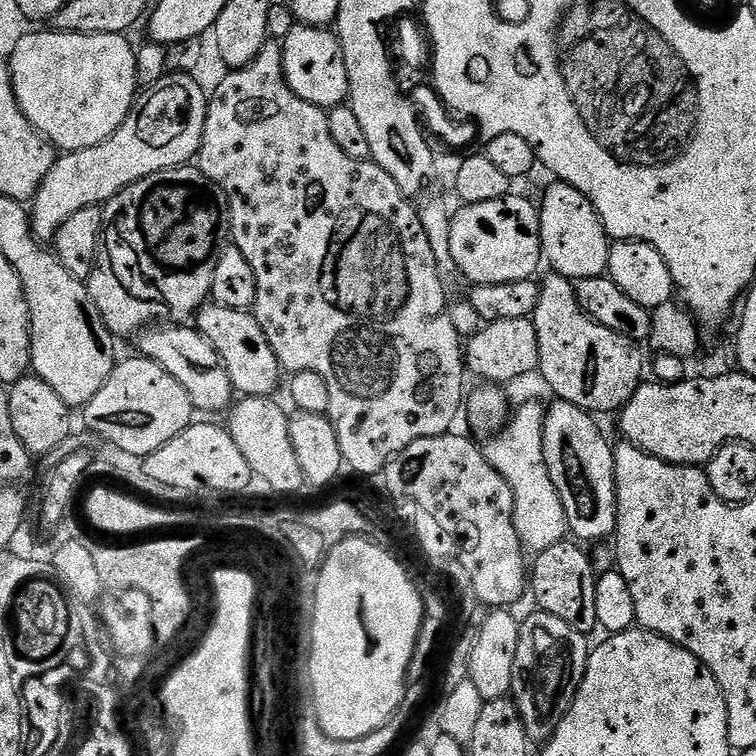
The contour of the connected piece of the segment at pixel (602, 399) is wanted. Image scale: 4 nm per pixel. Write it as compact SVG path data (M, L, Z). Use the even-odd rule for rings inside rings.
M548 274L545 280L539 281L539 285L538 302L530 319L538 334L538 372L539 375L544 375L545 382L552 387L551 395L593 414L619 413L620 409L625 408L630 402L630 398L645 379L646 360L644 364L644 356L640 353L641 345L614 330L606 330L606 326L602 326L597 320L591 320L578 302L575 283L567 280L565 276Z

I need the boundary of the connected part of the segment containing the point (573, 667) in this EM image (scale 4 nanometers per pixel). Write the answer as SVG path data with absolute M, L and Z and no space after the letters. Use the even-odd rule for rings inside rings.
M539 610L521 624L510 698L516 703L522 726L526 726L526 734L533 745L547 742L570 710L586 674L590 651L588 640L585 633L574 630L574 626L566 626L562 618L554 618L554 614Z

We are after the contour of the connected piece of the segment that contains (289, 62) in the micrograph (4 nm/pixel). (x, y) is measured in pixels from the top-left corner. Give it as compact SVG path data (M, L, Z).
M297 23L282 40L282 66L286 82L298 98L325 110L337 108L347 101L346 62L335 31Z

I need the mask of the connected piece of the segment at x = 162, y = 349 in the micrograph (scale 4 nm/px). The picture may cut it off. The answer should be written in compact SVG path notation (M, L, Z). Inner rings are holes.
M149 326L139 333L139 355L158 362L174 378L178 378L182 390L190 394L193 409L204 412L229 411L234 400L234 389L230 378L221 364L214 346L200 331L192 326ZM189 327L189 328L188 328Z

